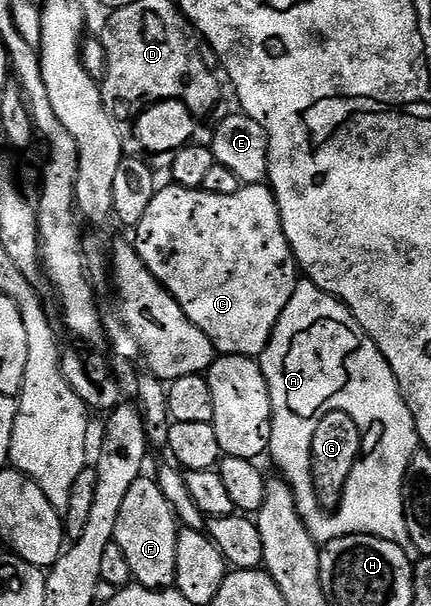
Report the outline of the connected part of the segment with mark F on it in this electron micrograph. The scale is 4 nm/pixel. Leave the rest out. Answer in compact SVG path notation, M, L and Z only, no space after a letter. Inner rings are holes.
M141 476L133 480L133 488L125 495L121 512L117 516L115 543L121 548L129 564L133 582L147 589L163 590L174 587L177 576L177 536L181 526L175 509L165 500L154 477Z

